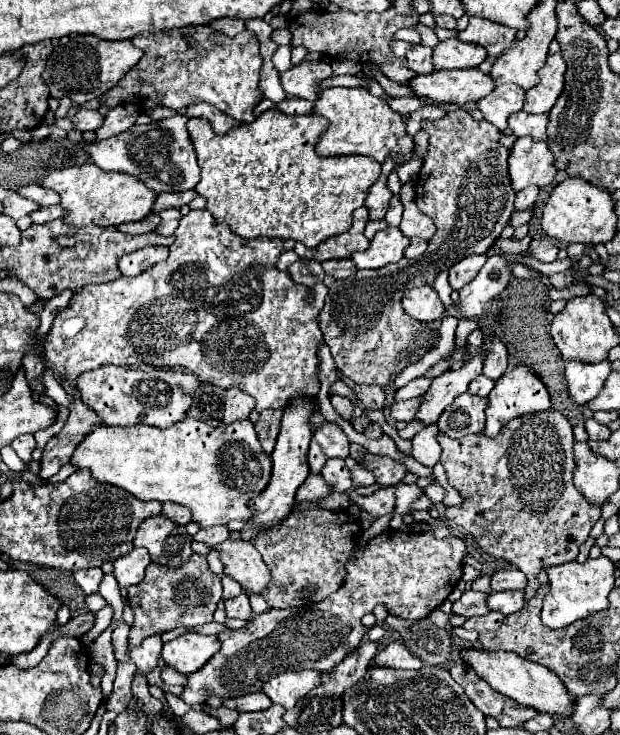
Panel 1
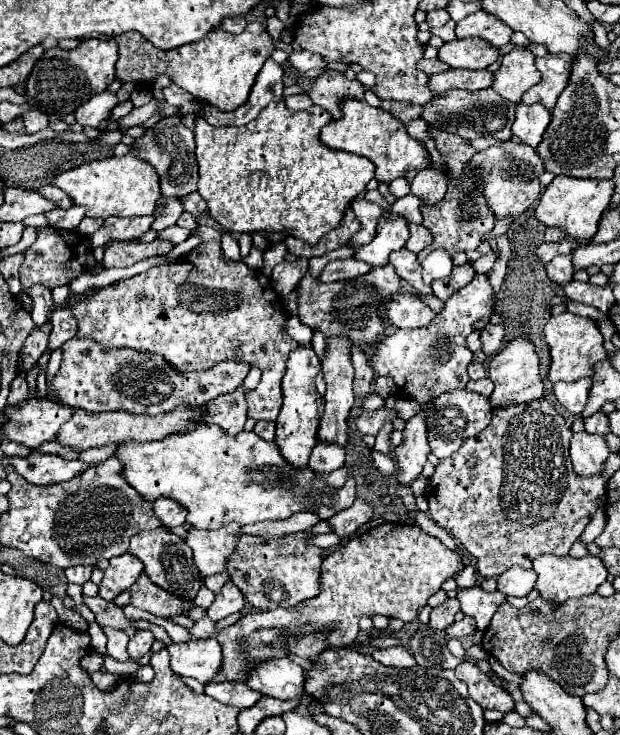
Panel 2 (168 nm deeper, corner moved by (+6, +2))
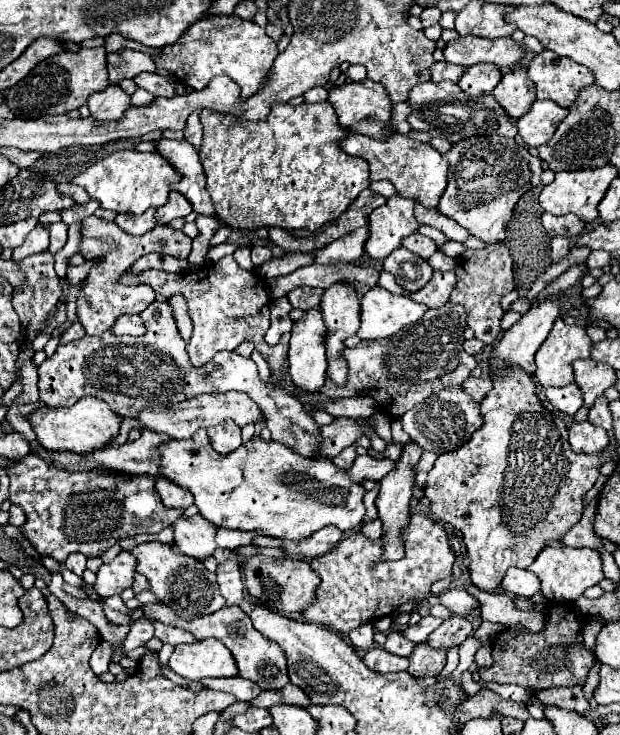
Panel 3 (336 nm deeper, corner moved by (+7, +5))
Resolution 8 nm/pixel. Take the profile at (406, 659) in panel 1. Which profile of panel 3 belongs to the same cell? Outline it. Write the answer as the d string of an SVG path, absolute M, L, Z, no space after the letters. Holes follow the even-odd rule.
M371 648L365 652L363 662L369 670L379 672L379 674L389 674L389 672L403 672L407 670L407 658L399 658L389 654L383 648Z

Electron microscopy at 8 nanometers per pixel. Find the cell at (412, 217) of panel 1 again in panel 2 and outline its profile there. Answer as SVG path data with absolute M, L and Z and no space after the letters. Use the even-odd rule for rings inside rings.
M408 223L408 229L410 229L410 239L406 243L406 249L414 251L414 253L420 253L424 247L428 247L432 243L432 233L424 225Z

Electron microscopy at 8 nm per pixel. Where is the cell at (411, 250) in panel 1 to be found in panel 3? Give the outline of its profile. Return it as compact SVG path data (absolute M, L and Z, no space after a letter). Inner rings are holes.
M397 248L393 250L385 262L383 268L395 276L395 282L405 290L405 292L417 292L423 288L429 278L433 276L433 268L427 260L421 256L411 254L407 248Z

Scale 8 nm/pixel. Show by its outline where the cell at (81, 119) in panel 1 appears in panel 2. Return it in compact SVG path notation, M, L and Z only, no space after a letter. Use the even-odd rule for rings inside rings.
M96 93L96 97L92 97L92 101L80 105L80 109L76 109L76 121L82 127L98 127L100 121L104 121L110 113L110 109L118 103L118 99L114 97L114 93Z

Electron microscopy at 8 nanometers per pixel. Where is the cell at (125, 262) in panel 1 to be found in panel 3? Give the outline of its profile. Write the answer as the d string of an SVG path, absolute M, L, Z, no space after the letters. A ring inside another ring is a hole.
M89 216L83 218L81 226L81 242L79 242L79 254L85 260L91 260L93 266L81 286L81 292L77 296L77 316L87 334L103 334L109 330L115 322L115 318L123 314L139 314L143 308L133 308L133 296L127 296L127 292L119 292L119 276L133 266L141 256L149 252L163 252L173 254L175 258L187 258L191 252L191 238L185 236L181 230L173 230L169 226L155 226L149 234L143 236L131 236L125 234L115 222Z

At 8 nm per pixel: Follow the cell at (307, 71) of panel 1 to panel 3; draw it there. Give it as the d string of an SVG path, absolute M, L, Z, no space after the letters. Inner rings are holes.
M363 80L363 82L335 86L329 92L329 102L333 104L333 108L339 116L339 124L343 128L353 128L359 134L365 134L365 136L377 138L377 140L385 140L389 136L389 132L395 132L395 126L391 124L393 102L387 94L387 90L379 82Z

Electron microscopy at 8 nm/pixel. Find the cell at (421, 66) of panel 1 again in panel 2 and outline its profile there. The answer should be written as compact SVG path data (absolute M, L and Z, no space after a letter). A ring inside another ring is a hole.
M420 59L420 61L416 63L416 67L418 67L420 71L424 71L426 75L440 73L440 71L446 71L446 69L448 69L448 65L444 65L440 59Z

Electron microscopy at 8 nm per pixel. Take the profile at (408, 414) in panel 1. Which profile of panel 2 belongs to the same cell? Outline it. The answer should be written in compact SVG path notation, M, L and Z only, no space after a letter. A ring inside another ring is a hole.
M388 407L368 411L368 413L362 413L360 417L356 417L356 429L362 435L376 435L386 421L394 421L396 417L398 417L398 413L394 409L388 409Z

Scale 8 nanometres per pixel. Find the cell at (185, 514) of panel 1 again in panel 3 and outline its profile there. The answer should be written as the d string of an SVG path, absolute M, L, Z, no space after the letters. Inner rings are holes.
M155 476L155 488L167 508L189 508L193 504L191 492L183 490L181 486L175 486L175 482L169 482L163 476Z

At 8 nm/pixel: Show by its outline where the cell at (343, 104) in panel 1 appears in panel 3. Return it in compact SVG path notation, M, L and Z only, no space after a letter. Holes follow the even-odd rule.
M349 130L349 136L341 140L341 148L351 154L367 160L369 164L369 178L371 180L391 180L397 194L403 198L411 198L425 208L437 208L439 198L447 186L447 158L439 154L431 144L415 142L403 134L395 134L395 138L387 138L387 142L371 140L359 132Z

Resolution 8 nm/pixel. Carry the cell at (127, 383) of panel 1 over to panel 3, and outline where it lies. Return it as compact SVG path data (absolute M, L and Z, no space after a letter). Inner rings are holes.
M153 302L141 314L145 324L143 336L115 336L111 330L101 336L85 334L81 340L59 344L53 356L47 356L39 366L39 396L45 406L73 406L83 396L105 400L109 408L123 418L137 418L145 408L171 406L185 402L199 394L217 392L245 392L265 412L271 440L319 458L319 426L303 410L301 402L291 396L283 386L263 382L251 358L235 352L219 352L205 366L195 368L189 362L185 340L181 338L167 302Z

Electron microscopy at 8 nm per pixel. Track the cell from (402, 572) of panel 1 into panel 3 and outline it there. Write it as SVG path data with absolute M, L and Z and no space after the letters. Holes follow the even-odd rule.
M413 514L403 534L405 558L399 562L379 562L371 566L383 552L379 546L381 540L369 540L361 532L347 536L335 550L311 560L311 568L321 578L321 586L317 590L317 602L303 612L305 620L319 620L319 624L339 634L349 634L365 622L389 616L405 602L415 602L419 608L427 600L431 584L451 574L455 554L443 526L423 514Z

